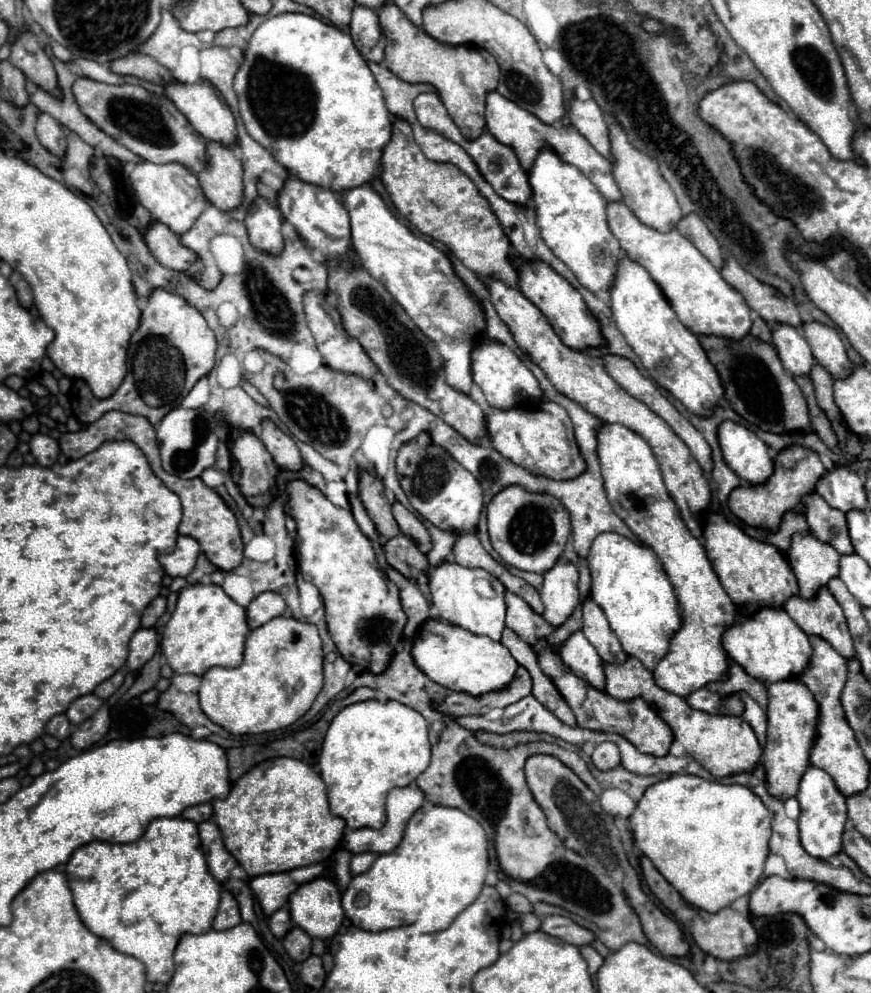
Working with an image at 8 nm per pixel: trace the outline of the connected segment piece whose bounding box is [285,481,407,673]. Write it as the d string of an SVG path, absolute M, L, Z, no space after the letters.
M305 481L287 485L287 513L297 523L297 565L305 581L313 583L325 603L325 621L339 653L351 665L383 673L403 637L407 615L403 613L399 589L381 571L371 541L357 527L351 511L335 507L319 489Z

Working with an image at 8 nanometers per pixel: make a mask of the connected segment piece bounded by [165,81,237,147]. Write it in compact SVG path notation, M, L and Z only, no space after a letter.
M199 81L195 85L185 85L185 83L173 83L165 87L167 97L177 105L177 109L191 121L193 129L205 137L207 141L223 141L223 145L231 147L237 143L237 123L227 107L227 103L219 97L219 93L205 81Z

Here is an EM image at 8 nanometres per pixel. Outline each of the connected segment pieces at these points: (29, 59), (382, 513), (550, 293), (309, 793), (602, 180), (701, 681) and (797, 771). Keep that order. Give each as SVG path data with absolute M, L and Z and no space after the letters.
M27 31L17 37L17 41L11 45L9 61L17 69L21 69L25 77L31 79L39 89L47 93L55 93L55 97L59 97L55 67L33 33Z
M367 471L359 473L359 499L363 501L369 517L373 519L377 531L385 537L397 537L401 533L393 513L391 513L391 505L385 499L385 491L383 491L383 483L381 479L369 475Z
M525 261L523 265L519 265L519 289L521 293L541 309L541 313L549 319L551 327L555 329L555 333L559 333L559 339L575 349L575 351L585 351L589 347L603 347L605 339L601 335L599 323L593 317L593 313L587 309L583 297L561 277L557 275L547 263L543 261Z
M291 757L263 761L239 777L227 799L213 801L213 821L223 833L227 851L249 877L315 865L337 849L345 833L345 821L329 811L319 773Z
M497 91L487 95L487 111L485 111L485 119L487 119L487 129L489 133L503 145L515 149L515 155L519 157L519 163L523 165L525 171L531 171L531 165L535 161L535 157L543 151L543 149L551 149L555 151L565 163L577 167L597 189L599 193L609 201L609 203L617 203L621 201L621 191L615 185L613 173L611 173L611 163L601 157L585 137L581 137L575 127L551 127L551 125L543 125L535 115L527 113L525 109L521 109L519 105L515 105L513 101L505 99L503 95L499 95Z
M609 423L601 425L597 441L601 473L611 507L635 537L657 553L679 601L681 627L673 633L667 655L653 671L655 683L665 691L687 697L707 683L729 677L729 657L719 637L723 637L723 629L735 621L735 603L721 587L703 545L685 527L677 505L663 485L661 469L651 447L631 429Z
M787 679L767 687L769 691L769 709L767 709L767 743L763 751L763 767L767 775L767 791L785 801L795 797L799 791L799 777L803 777L803 769L809 765L809 751L817 737L819 725L819 707L813 699L813 693L799 681Z

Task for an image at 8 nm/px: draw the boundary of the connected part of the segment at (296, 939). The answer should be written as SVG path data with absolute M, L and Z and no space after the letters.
M291 927L289 933L283 937L283 947L291 959L305 961L311 955L311 937L307 937L303 929Z

